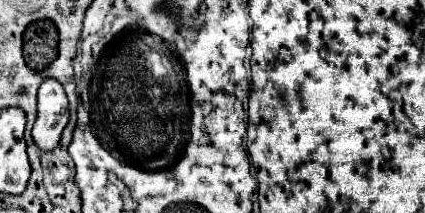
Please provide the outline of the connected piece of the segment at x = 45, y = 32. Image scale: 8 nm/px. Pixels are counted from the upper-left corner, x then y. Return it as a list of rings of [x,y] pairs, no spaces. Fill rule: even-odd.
[[[35,21],[23,33],[23,57],[29,63],[29,69],[45,69],[47,63],[55,57],[53,43],[57,45],[57,29],[51,21]]]

